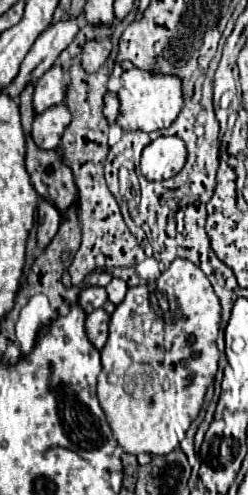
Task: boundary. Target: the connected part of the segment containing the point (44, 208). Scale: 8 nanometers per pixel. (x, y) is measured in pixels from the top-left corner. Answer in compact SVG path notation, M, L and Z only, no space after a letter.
M41 200L39 208L37 208L37 242L39 246L47 246L51 242L51 238L57 234L61 224L61 212L55 210L55 206L51 206L51 202Z

